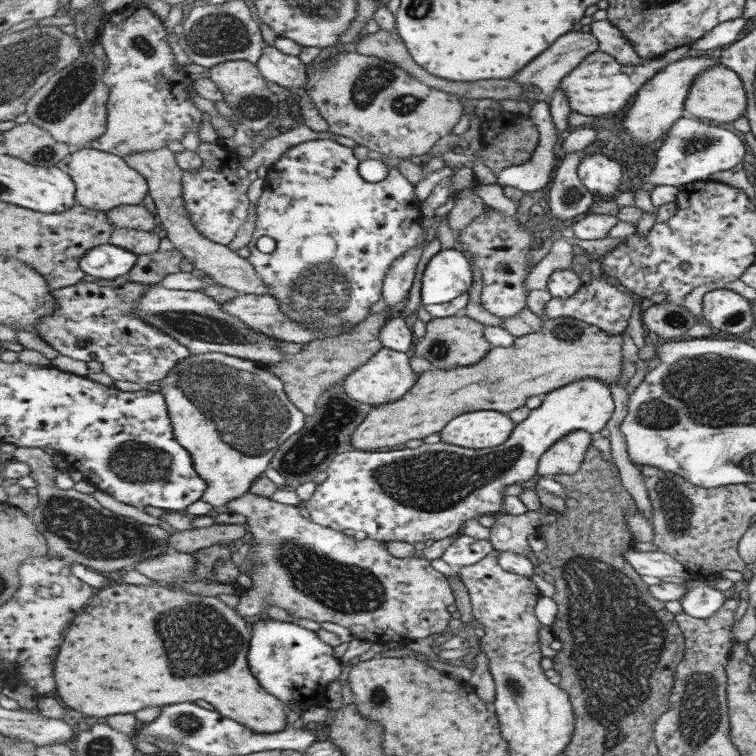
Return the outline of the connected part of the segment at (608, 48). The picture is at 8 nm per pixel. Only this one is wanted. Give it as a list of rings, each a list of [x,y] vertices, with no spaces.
[[[607,20],[593,21],[591,32],[599,39],[599,50],[609,53],[617,63],[622,65],[635,65],[645,61],[635,54],[631,43],[623,35],[621,29],[609,23]]]

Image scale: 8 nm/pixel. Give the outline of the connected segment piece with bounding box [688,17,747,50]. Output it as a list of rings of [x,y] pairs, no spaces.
[[[743,17],[721,22],[721,24],[711,28],[709,32],[701,35],[699,40],[695,40],[692,43],[689,42],[689,48],[692,47],[695,50],[713,50],[713,48],[727,46],[743,36],[745,24],[747,24],[747,19],[743,19]]]

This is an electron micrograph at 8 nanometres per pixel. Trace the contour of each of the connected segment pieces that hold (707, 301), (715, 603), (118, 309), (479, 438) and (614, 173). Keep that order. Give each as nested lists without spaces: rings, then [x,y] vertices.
[[[724,288],[707,291],[702,296],[702,321],[709,322],[712,330],[733,337],[748,332],[753,324],[751,302]]]
[[[692,577],[686,578],[682,584],[687,584],[687,591],[678,602],[682,606],[682,612],[692,618],[708,618],[727,601],[720,590],[697,583]]]
[[[127,280],[125,284],[80,282],[67,288],[52,290],[59,301],[59,310],[37,324],[37,334],[60,354],[83,360],[97,360],[112,380],[136,382],[147,386],[162,381],[183,358],[191,356],[189,348],[159,327],[133,315],[133,308],[149,288],[148,284]]]
[[[481,409],[456,416],[440,433],[442,440],[449,444],[486,449],[507,442],[515,426],[508,413]]]
[[[595,152],[584,156],[578,176],[591,193],[607,197],[607,192],[613,194],[619,186],[623,170],[615,159],[607,158],[603,152]]]

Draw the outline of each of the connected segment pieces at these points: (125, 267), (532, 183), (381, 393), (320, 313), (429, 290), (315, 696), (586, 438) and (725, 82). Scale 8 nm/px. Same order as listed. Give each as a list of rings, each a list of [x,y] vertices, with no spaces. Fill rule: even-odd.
[[[113,243],[97,246],[87,253],[81,262],[82,270],[102,279],[114,279],[128,274],[140,260],[135,252]]]
[[[539,100],[531,108],[529,115],[540,130],[539,147],[528,163],[505,168],[497,175],[497,183],[503,188],[513,186],[525,193],[538,192],[552,182],[553,172],[557,170],[557,144],[562,136],[551,113],[550,102]]]
[[[383,347],[369,362],[357,367],[344,381],[347,393],[363,404],[377,406],[395,402],[407,395],[416,386],[420,375],[411,368],[411,353],[399,352]]]
[[[309,140],[308,142],[292,147],[275,165],[268,169],[265,176],[264,191],[257,202],[257,226],[250,244],[247,246],[251,255],[248,260],[256,266],[257,273],[265,284],[271,287],[273,297],[281,301],[281,311],[287,313],[291,319],[317,331],[325,332],[331,327],[351,326],[365,321],[371,314],[371,306],[381,298],[384,292],[384,280],[392,265],[407,252],[421,246],[430,239],[430,231],[423,227],[423,213],[421,200],[417,198],[417,190],[412,182],[399,169],[391,169],[389,176],[381,183],[367,183],[361,176],[361,160],[355,156],[355,150],[343,146],[337,140]],[[261,236],[270,236],[276,241],[276,248],[271,253],[261,252],[257,248],[257,240]]]
[[[449,248],[439,250],[427,263],[421,278],[421,302],[443,304],[465,294],[473,286],[472,262],[463,252]]]
[[[259,620],[251,630],[248,664],[259,683],[285,706],[299,708],[300,714],[310,705],[325,706],[325,689],[333,680],[339,680],[344,665],[335,657],[333,647],[325,644],[313,630],[296,622]]]
[[[577,430],[567,434],[545,452],[539,462],[538,473],[547,477],[554,474],[575,475],[583,465],[591,444],[593,436],[590,432]]]
[[[718,63],[715,66],[709,66],[699,76],[693,78],[683,102],[686,115],[729,127],[733,121],[744,116],[745,89],[737,73]]]

